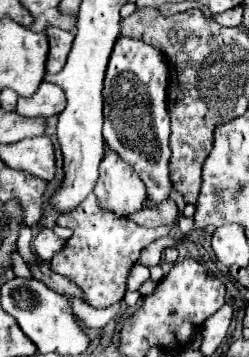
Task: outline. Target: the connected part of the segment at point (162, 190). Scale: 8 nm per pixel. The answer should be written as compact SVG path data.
M122 34L116 38L116 46L112 50L106 78L104 78L104 140L108 148L116 148L128 164L134 166L142 182L146 184L148 196L154 202L162 202L170 196L170 118L166 106L166 88L168 88L168 66L164 56L132 38L124 38Z

